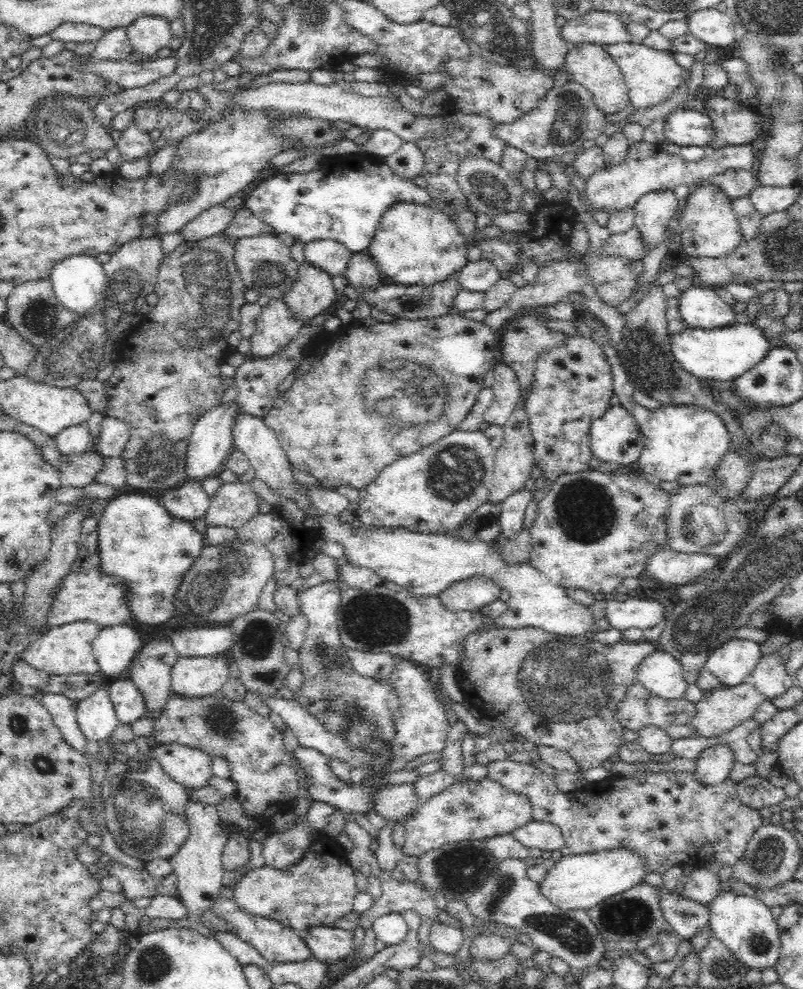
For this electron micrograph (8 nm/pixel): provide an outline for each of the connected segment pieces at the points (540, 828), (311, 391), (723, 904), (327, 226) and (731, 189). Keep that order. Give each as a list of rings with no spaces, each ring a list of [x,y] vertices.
[[[530,820],[524,826],[513,830],[512,835],[527,849],[560,850],[565,846],[562,831],[551,822]]]
[[[450,312],[438,318],[431,319],[394,319],[390,322],[378,321],[371,316],[365,319],[353,318],[347,325],[341,325],[338,331],[328,336],[328,342],[320,353],[317,364],[309,372],[296,378],[290,389],[276,398],[274,406],[263,418],[266,426],[275,433],[279,445],[285,450],[287,459],[293,468],[304,470],[319,480],[324,489],[337,486],[351,486],[358,490],[368,486],[382,469],[396,462],[399,458],[410,456],[434,444],[440,438],[448,436],[459,426],[464,418],[470,414],[478,393],[483,390],[484,374],[490,370],[488,362],[494,347],[498,345],[496,332],[483,322],[462,317],[456,312]]]
[[[730,888],[728,891],[718,890],[707,907],[712,936],[728,947],[742,964],[761,972],[775,965],[781,949],[781,932],[777,927],[777,920],[770,913],[769,906],[750,892],[736,894]]]
[[[367,153],[339,156],[332,159],[324,158],[318,170],[312,170],[306,174],[286,174],[271,177],[256,187],[247,196],[244,204],[246,209],[254,214],[254,217],[258,217],[268,224],[275,236],[286,233],[304,244],[314,240],[331,239],[344,244],[344,247],[354,254],[368,252],[375,236],[376,226],[380,224],[384,212],[390,209],[392,204],[404,202],[404,200],[420,206],[437,208],[447,214],[448,218],[456,220],[454,205],[448,205],[430,197],[430,193],[414,185],[413,181],[394,175],[382,157]]]
[[[728,170],[728,172],[722,172],[722,174],[714,174],[708,183],[718,187],[731,199],[751,194],[760,186],[756,176],[748,170]]]

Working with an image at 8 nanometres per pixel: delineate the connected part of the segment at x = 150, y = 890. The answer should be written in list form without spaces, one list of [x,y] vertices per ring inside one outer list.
[[[117,862],[106,864],[106,870],[110,875],[116,876],[122,884],[122,896],[126,902],[134,901],[135,898],[146,896],[152,898],[156,896],[155,884],[156,880],[147,874],[147,871],[136,871],[131,868],[124,867]]]

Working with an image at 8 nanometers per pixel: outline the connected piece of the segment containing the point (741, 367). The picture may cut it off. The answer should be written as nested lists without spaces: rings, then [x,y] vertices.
[[[752,322],[732,323],[725,327],[702,329],[702,327],[684,327],[677,333],[670,334],[669,349],[675,361],[682,369],[704,380],[729,381],[739,374],[750,370],[760,362],[771,349],[771,344],[765,334]]]

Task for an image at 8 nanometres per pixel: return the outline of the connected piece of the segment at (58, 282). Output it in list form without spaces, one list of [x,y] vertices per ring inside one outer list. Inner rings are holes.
[[[73,255],[56,263],[48,278],[59,304],[78,316],[102,300],[107,286],[103,264],[85,255]]]

